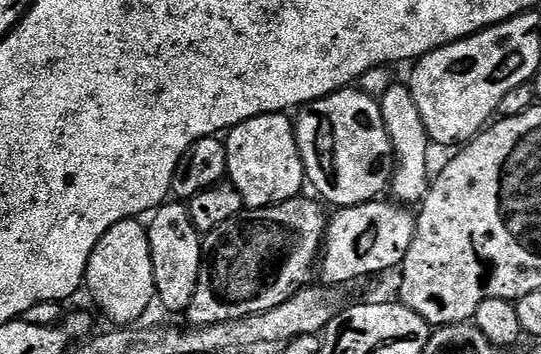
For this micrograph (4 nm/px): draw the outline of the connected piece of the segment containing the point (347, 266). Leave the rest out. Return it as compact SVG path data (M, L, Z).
M385 200L338 208L330 216L317 267L322 284L341 287L343 283L402 266L416 231L417 217L408 206Z

